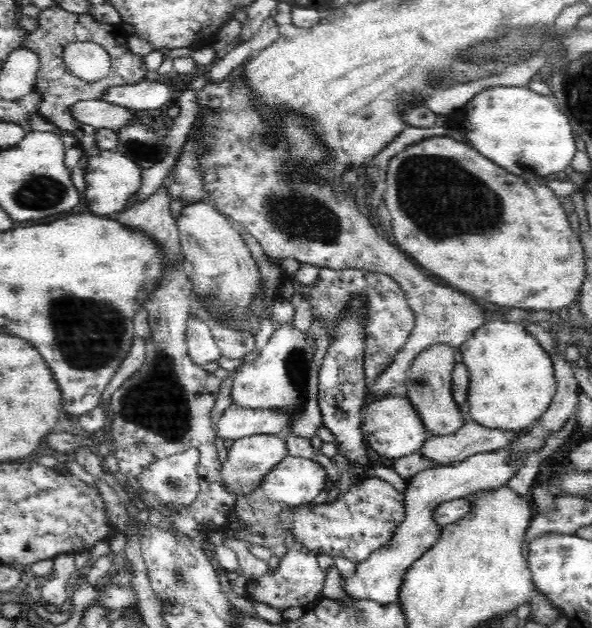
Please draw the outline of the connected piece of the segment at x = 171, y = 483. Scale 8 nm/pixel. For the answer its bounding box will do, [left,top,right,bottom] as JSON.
[140,448,200,505]

